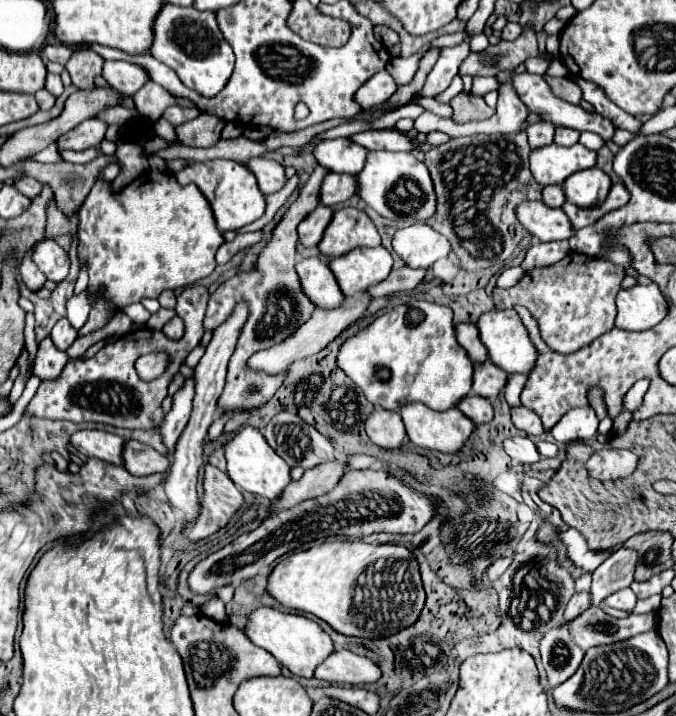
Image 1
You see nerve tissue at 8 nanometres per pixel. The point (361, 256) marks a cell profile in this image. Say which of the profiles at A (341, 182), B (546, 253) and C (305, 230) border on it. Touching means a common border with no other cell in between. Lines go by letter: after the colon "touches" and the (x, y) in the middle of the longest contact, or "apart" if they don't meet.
A: apart
B: apart
C: apart

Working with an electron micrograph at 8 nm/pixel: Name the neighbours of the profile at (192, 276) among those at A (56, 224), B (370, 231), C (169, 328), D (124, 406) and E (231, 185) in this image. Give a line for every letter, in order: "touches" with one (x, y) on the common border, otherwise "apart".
A: touches (77, 225)
B: apart
C: apart
D: touches (191, 284)
E: touches (203, 198)

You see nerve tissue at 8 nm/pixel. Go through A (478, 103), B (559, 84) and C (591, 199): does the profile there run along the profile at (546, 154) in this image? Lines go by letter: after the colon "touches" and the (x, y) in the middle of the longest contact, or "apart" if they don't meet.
A: apart
B: apart
C: touches (577, 171)

